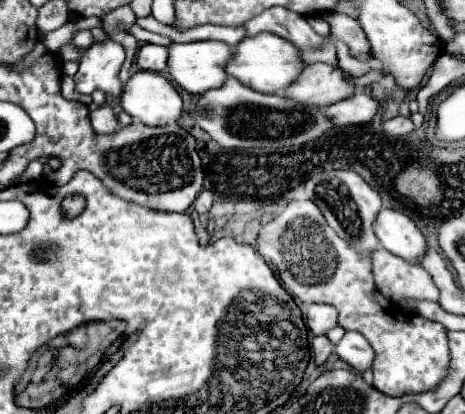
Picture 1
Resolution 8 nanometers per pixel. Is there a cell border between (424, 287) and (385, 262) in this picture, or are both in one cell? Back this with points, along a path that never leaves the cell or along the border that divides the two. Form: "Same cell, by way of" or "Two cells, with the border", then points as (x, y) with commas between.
Same cell, by way of (403, 273)

